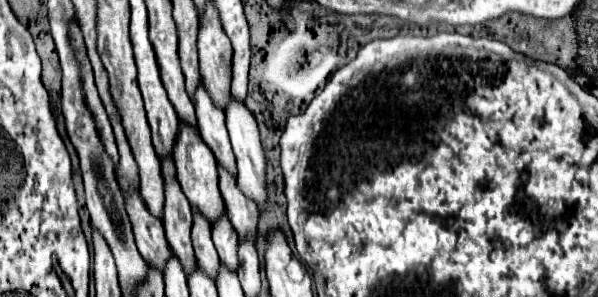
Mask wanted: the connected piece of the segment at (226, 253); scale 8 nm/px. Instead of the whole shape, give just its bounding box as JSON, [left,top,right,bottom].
[212,216,240,272]

